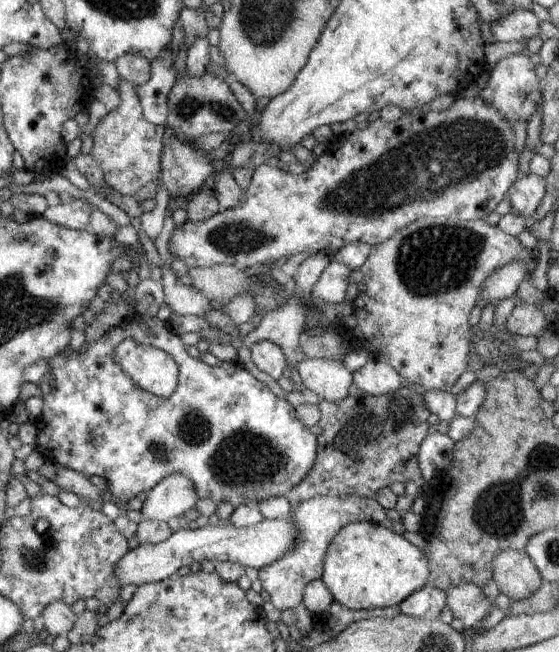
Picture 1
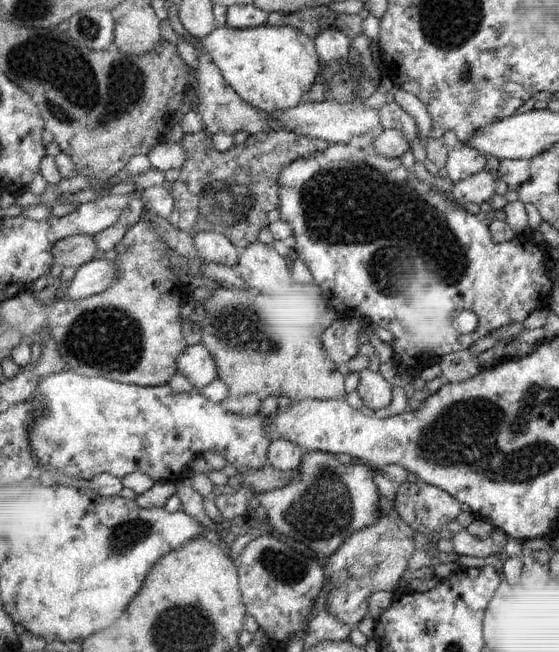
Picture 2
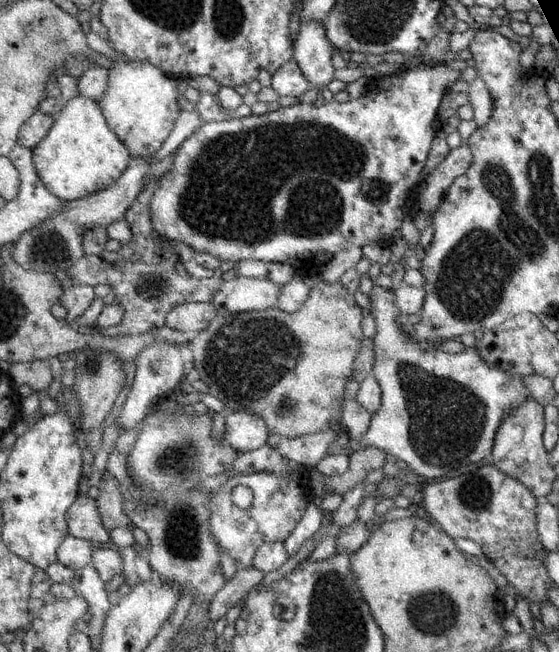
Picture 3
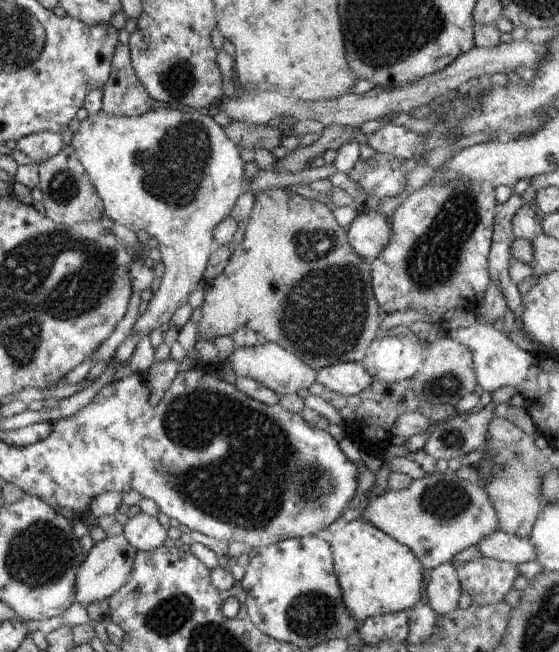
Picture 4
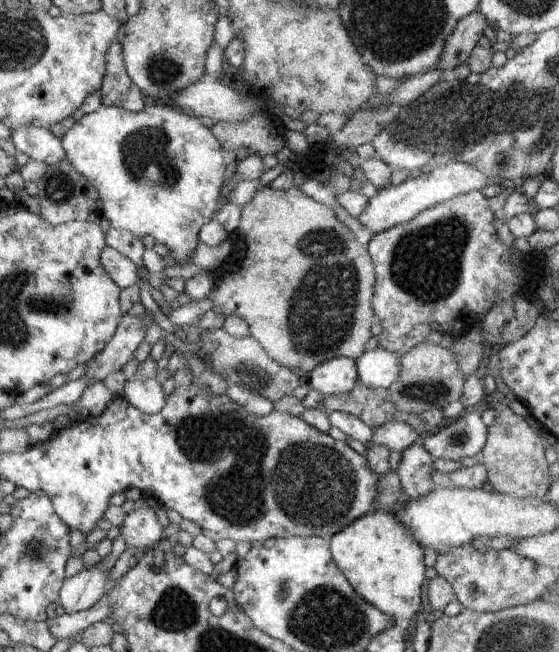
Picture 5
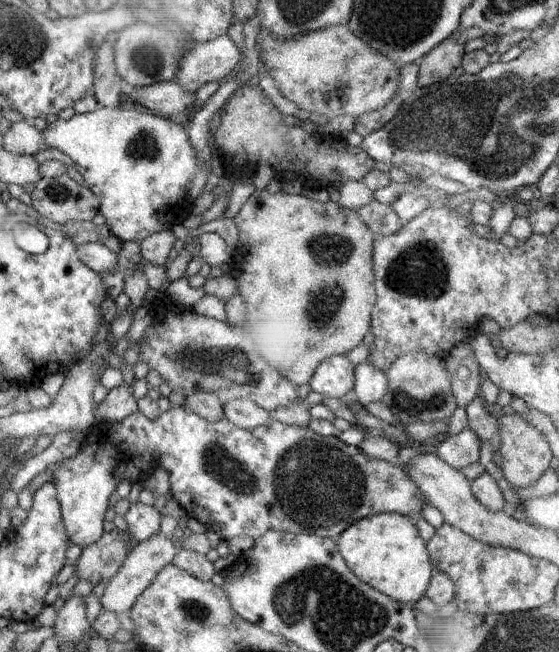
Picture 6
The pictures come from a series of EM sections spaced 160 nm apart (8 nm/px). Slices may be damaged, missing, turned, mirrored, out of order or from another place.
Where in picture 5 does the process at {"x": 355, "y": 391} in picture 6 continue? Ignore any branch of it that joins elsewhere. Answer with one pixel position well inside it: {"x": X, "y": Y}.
{"x": 376, "y": 369}

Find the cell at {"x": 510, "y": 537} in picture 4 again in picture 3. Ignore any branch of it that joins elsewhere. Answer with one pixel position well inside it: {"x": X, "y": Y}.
{"x": 33, "y": 204}

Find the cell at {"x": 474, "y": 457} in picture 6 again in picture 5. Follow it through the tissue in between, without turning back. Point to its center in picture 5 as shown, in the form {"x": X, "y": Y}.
{"x": 466, "y": 438}

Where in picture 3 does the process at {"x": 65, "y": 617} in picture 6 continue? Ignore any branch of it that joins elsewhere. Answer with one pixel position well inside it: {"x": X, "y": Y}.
{"x": 312, "y": 53}

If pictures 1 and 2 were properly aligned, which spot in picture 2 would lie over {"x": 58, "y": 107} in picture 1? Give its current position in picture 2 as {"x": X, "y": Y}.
{"x": 421, "y": 604}

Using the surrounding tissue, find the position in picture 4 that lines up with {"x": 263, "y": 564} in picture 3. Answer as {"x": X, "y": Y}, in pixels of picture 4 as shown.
{"x": 409, "y": 126}

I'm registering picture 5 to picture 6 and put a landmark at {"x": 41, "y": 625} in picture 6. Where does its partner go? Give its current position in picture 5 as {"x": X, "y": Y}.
{"x": 41, "y": 625}

